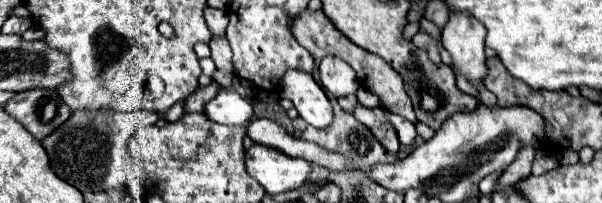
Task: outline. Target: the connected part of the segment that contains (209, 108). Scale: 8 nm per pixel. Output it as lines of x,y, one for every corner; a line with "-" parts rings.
221,88
215,98
205,104
203,114
217,124
231,124
243,128
253,120
251,104
241,98
233,88

